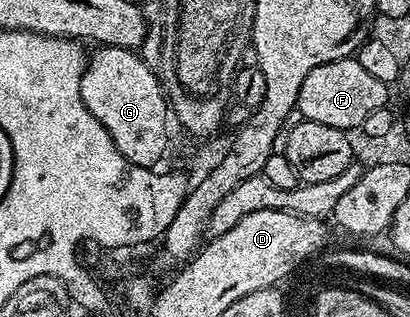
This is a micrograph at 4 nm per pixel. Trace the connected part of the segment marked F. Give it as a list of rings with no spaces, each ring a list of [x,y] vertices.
[[[356,59],[335,60],[314,66],[314,70],[306,74],[296,110],[301,112],[303,119],[322,122],[322,126],[334,126],[341,130],[359,129],[369,114],[389,103],[388,92],[389,85],[378,82],[378,78],[370,75]]]

